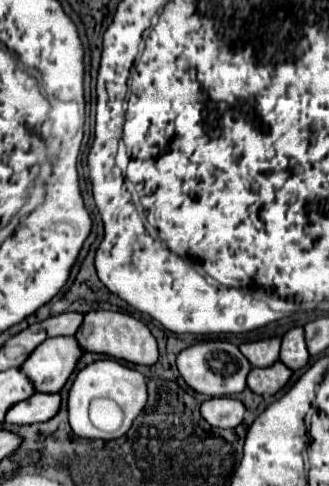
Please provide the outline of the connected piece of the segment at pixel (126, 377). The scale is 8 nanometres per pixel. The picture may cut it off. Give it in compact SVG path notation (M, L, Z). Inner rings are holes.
M99 360L99 362L93 362L89 364L85 370L79 370L77 376L75 376L75 382L73 382L73 388L69 392L69 424L73 428L73 432L81 438L101 438L101 440L113 440L113 438L119 438L123 436L133 420L139 416L139 412L145 408L147 404L147 380L141 372L129 368L129 366L123 366L121 362L117 360ZM93 398L111 398L115 400L123 412L125 412L125 422L123 422L123 428L115 434L107 434L107 432L101 432L101 430L95 430L95 426L91 424L89 420L89 402Z

